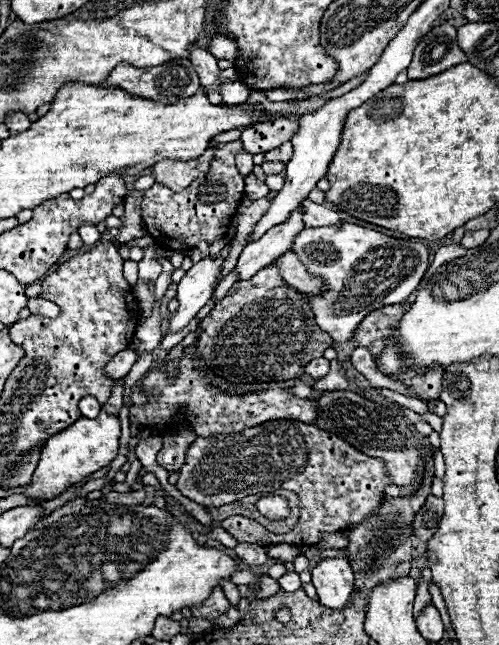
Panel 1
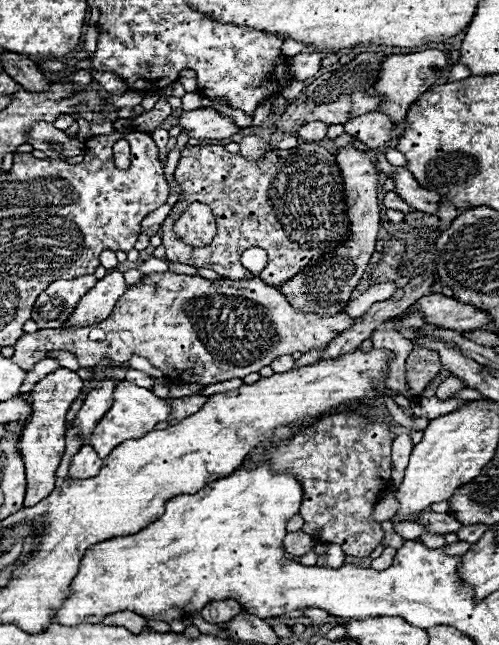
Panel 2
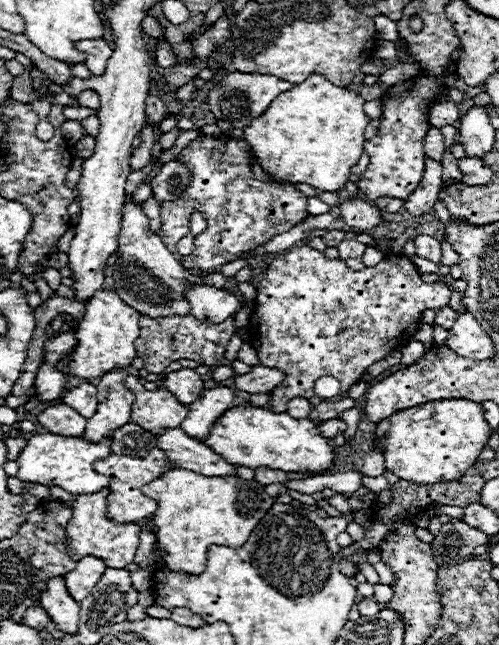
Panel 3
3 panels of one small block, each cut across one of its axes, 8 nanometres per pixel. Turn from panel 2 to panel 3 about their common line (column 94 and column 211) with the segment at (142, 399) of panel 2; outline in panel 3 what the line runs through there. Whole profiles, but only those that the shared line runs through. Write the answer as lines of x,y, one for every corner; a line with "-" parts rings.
240,404
226,410
218,418
202,444
210,446
216,454
222,454
226,462
234,462
238,466
270,466
284,472
312,470
312,474
316,476
322,474
322,470
332,470
336,462
334,448
328,444
326,438
320,436
316,424
318,422
312,422
308,418
292,418
288,412
276,414
264,406

